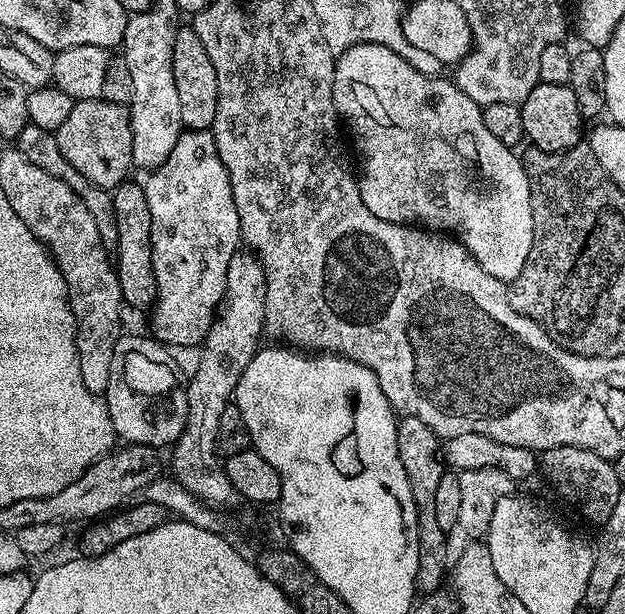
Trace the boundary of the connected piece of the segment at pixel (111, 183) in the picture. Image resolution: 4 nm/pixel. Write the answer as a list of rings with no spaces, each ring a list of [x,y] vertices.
[[[100,96],[92,100],[75,102],[71,114],[56,132],[60,152],[64,152],[68,164],[80,172],[92,184],[102,190],[113,191],[114,187],[131,177],[134,166],[132,156],[132,124],[130,112],[126,106],[115,102],[106,102]]]

